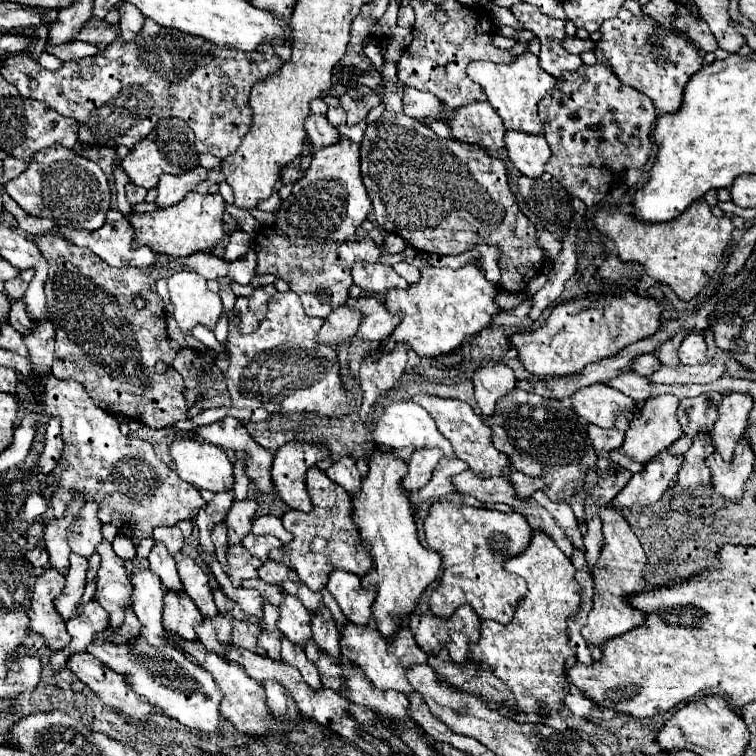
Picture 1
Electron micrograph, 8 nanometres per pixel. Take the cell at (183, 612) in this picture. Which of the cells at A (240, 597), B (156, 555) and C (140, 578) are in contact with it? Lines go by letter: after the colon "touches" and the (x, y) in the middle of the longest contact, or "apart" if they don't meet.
A: apart
B: touches (174, 591)
C: touches (162, 613)

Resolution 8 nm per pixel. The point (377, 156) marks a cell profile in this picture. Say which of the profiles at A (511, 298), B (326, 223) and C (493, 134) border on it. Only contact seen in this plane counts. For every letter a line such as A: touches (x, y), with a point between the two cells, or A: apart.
A: touches (512, 291)
B: touches (362, 181)
C: touches (471, 143)

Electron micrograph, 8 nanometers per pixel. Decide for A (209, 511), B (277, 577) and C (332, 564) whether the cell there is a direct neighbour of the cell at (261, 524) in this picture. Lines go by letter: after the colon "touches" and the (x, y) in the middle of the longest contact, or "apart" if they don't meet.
A: apart
B: apart
C: touches (287, 530)

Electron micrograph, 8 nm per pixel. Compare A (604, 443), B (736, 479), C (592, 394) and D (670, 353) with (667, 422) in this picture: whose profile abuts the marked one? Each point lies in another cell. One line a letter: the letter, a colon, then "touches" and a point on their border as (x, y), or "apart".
A: touches (624, 435)
B: apart
C: touches (637, 413)
D: apart

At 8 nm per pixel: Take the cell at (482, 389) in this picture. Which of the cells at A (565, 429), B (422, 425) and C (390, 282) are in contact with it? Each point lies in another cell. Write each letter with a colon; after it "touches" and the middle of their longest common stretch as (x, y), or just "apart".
A: touches (498, 400)
B: apart
C: apart

